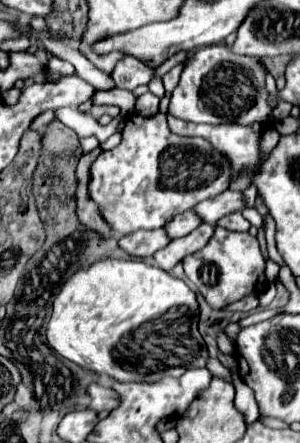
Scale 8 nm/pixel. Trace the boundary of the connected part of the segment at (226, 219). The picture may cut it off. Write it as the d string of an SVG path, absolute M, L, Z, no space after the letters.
M241 212L227 214L227 216L223 216L217 224L223 226L223 228L227 228L227 230L235 230L235 232L247 232L249 226L251 226L251 224L241 216Z

